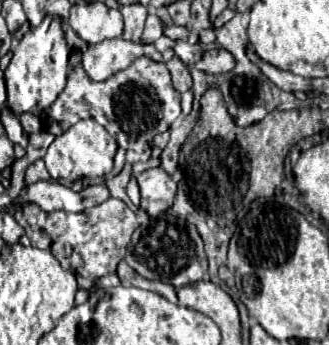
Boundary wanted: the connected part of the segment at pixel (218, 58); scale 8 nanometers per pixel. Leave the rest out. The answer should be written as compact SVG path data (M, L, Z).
M211 46L205 50L203 58L195 64L195 68L207 72L207 74L221 74L221 72L229 72L235 68L235 58L231 52Z

